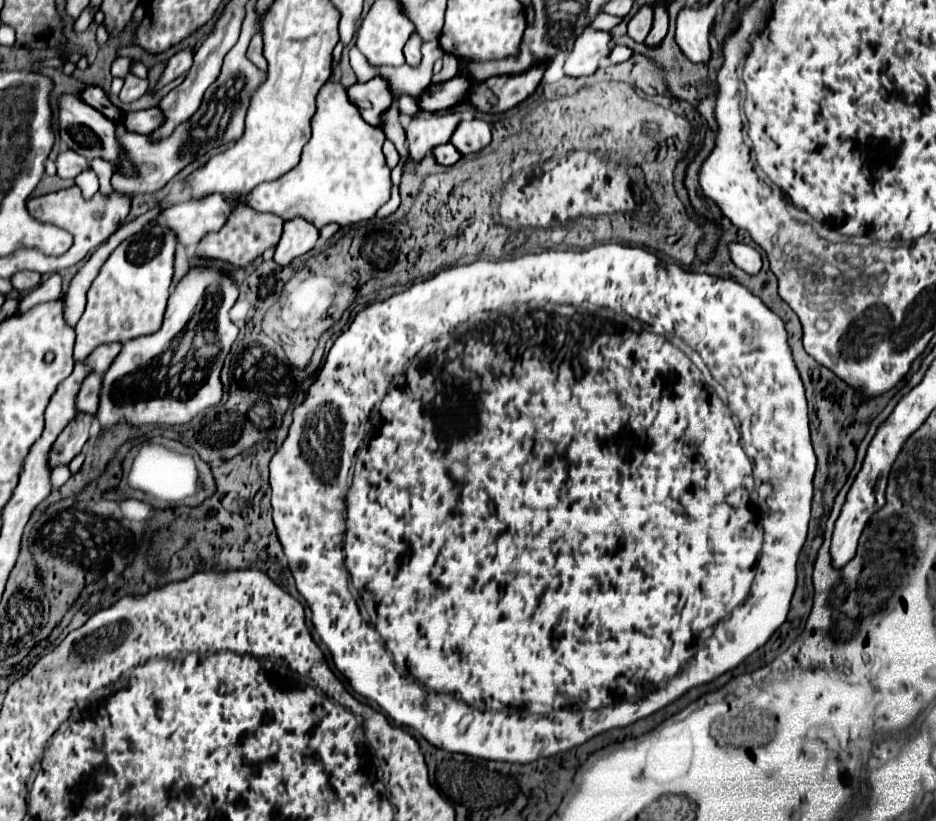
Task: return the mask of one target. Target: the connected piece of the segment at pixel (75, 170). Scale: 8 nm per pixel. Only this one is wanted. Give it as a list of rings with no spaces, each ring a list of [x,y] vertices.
[[[73,150],[59,152],[55,164],[57,164],[59,178],[75,178],[79,174],[79,170],[83,170],[83,166],[89,166],[87,158],[83,158],[81,154],[75,154]]]

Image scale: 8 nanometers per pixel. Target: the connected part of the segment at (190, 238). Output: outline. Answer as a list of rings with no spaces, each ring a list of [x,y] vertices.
[[[207,194],[203,198],[189,198],[163,210],[167,226],[175,230],[183,246],[197,246],[203,234],[217,232],[227,222],[233,210],[233,198],[225,194]]]

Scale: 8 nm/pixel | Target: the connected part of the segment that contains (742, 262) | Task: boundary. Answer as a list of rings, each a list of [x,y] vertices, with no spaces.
[[[733,242],[733,244],[729,244],[729,254],[731,254],[733,264],[739,266],[741,270],[745,270],[747,274],[757,274],[761,270],[761,256],[753,246]]]

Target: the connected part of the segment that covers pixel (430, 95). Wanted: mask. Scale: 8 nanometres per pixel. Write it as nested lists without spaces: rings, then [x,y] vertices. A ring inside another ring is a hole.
[[[455,76],[447,82],[441,82],[441,84],[431,84],[423,92],[423,96],[419,98],[419,106],[425,112],[437,112],[437,110],[453,108],[455,104],[459,104],[461,100],[467,98],[473,84],[475,84],[475,80],[465,78],[465,76]]]

